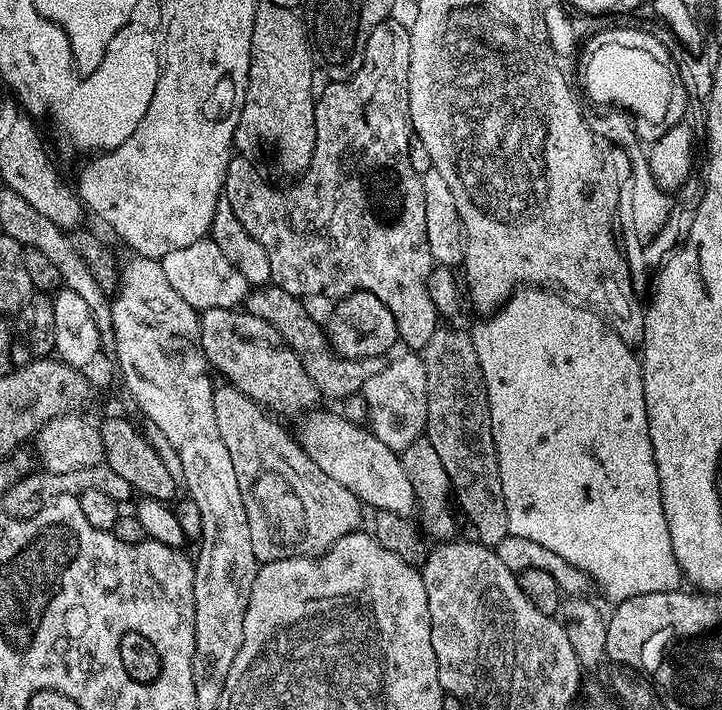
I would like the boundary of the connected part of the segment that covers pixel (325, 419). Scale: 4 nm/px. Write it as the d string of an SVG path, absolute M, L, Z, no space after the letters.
M309 411L299 421L300 448L310 458L310 462L314 462L322 474L330 474L334 482L346 486L350 494L358 497L361 505L368 507L369 504L372 510L411 517L417 511L416 495L414 486L410 486L403 459L397 452L390 450L386 442L378 442L378 438L367 427L346 419L339 411L320 411Z

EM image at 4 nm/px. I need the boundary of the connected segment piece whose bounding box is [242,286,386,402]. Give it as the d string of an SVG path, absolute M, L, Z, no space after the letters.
M256 286L249 291L242 305L243 311L254 314L269 322L280 334L285 344L294 349L302 362L302 368L309 375L315 388L319 390L321 397L343 402L359 395L366 384L367 379L380 373L385 366L383 357L371 356L370 358L348 359L333 351L327 340L327 331L323 325L311 320L304 310L301 297L290 294L286 290L275 286Z

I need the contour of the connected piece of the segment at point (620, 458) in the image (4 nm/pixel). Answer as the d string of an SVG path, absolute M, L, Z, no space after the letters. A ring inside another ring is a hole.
M521 287L501 308L470 328L487 388L510 533L530 538L580 568L611 602L638 594L675 592L682 577L662 510L646 414L644 372L637 353L635 356L633 345L622 342L591 308L555 291L544 291L552 290Z

